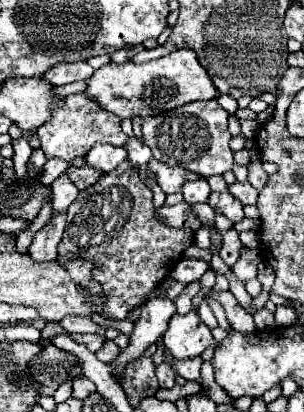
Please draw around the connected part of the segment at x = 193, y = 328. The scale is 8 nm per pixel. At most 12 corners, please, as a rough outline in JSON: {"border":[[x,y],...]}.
{"border":[[175,314],[163,344],[177,360],[217,346],[199,314]]}

